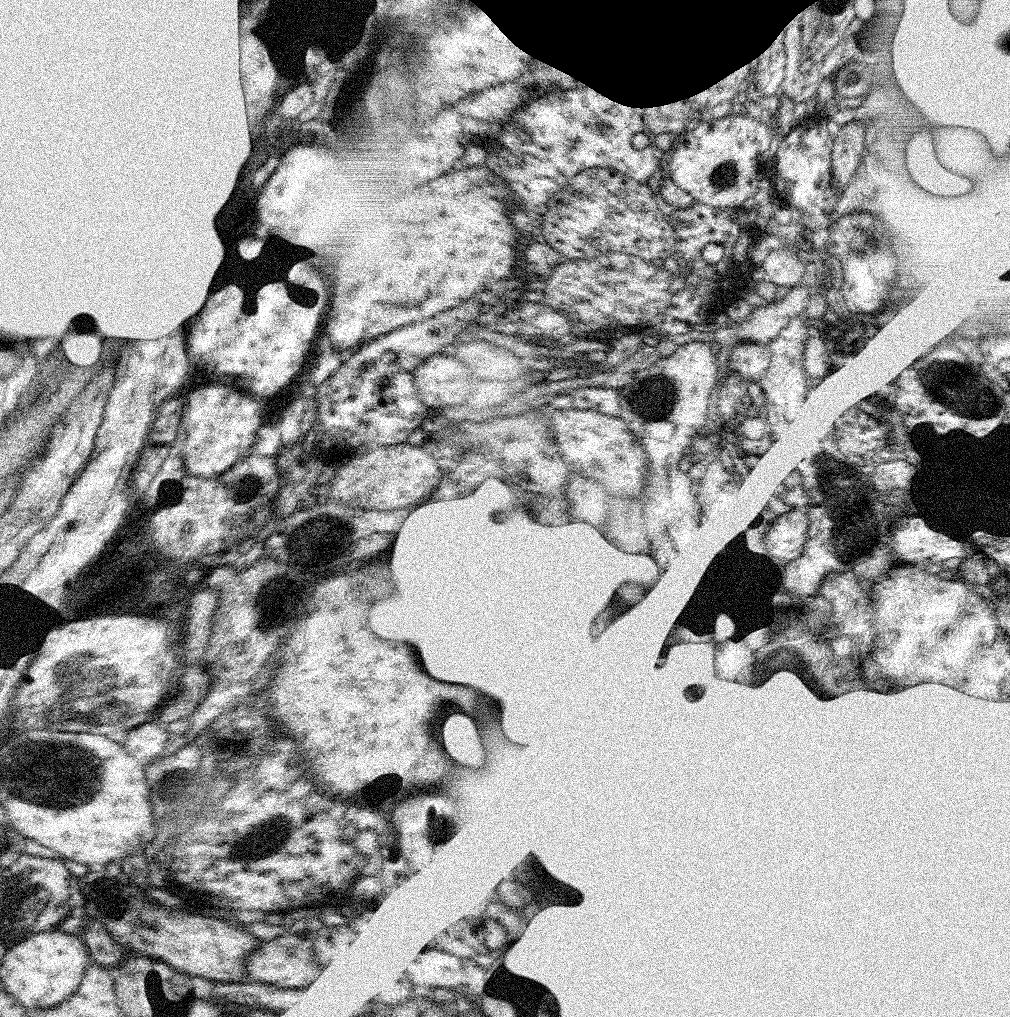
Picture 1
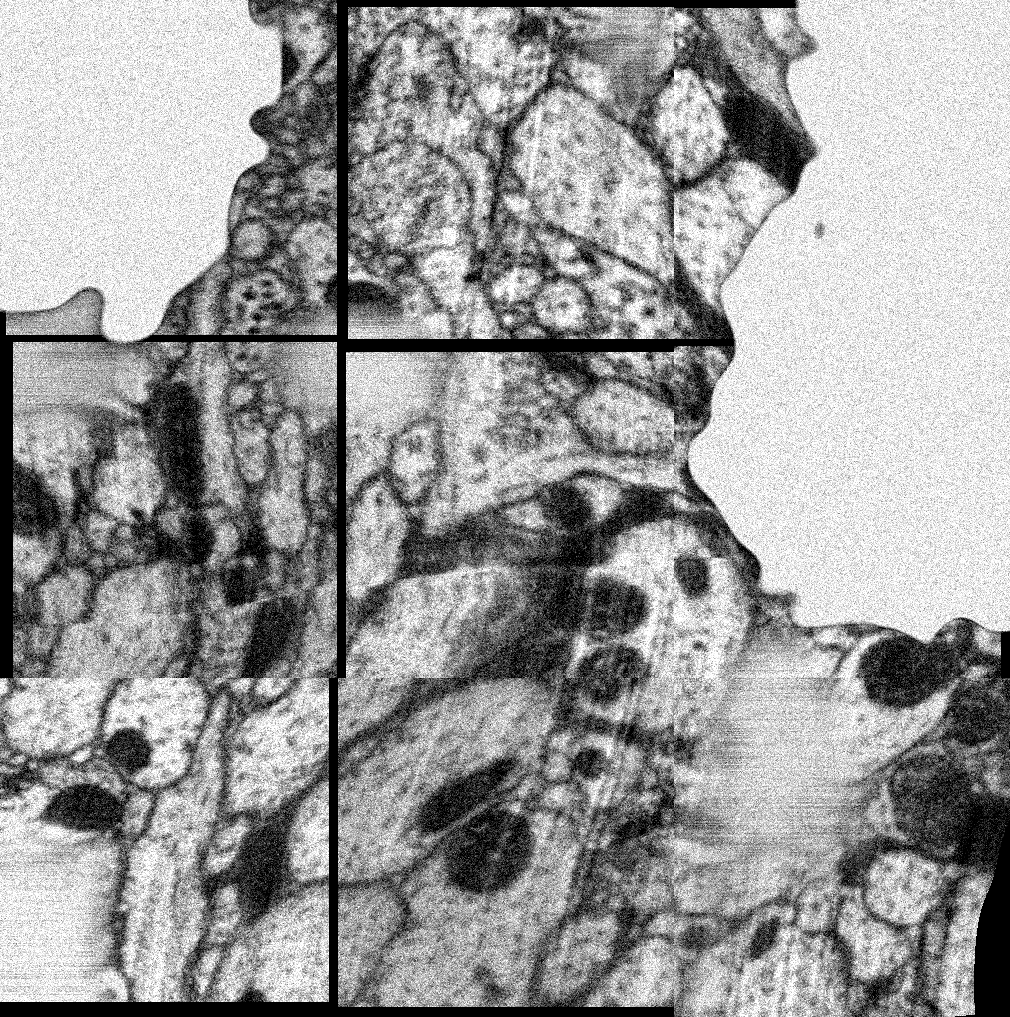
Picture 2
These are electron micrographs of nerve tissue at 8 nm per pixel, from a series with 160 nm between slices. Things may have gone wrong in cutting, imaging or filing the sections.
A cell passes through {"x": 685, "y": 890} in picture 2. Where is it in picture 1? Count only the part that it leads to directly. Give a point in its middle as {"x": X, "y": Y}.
{"x": 282, "y": 963}

